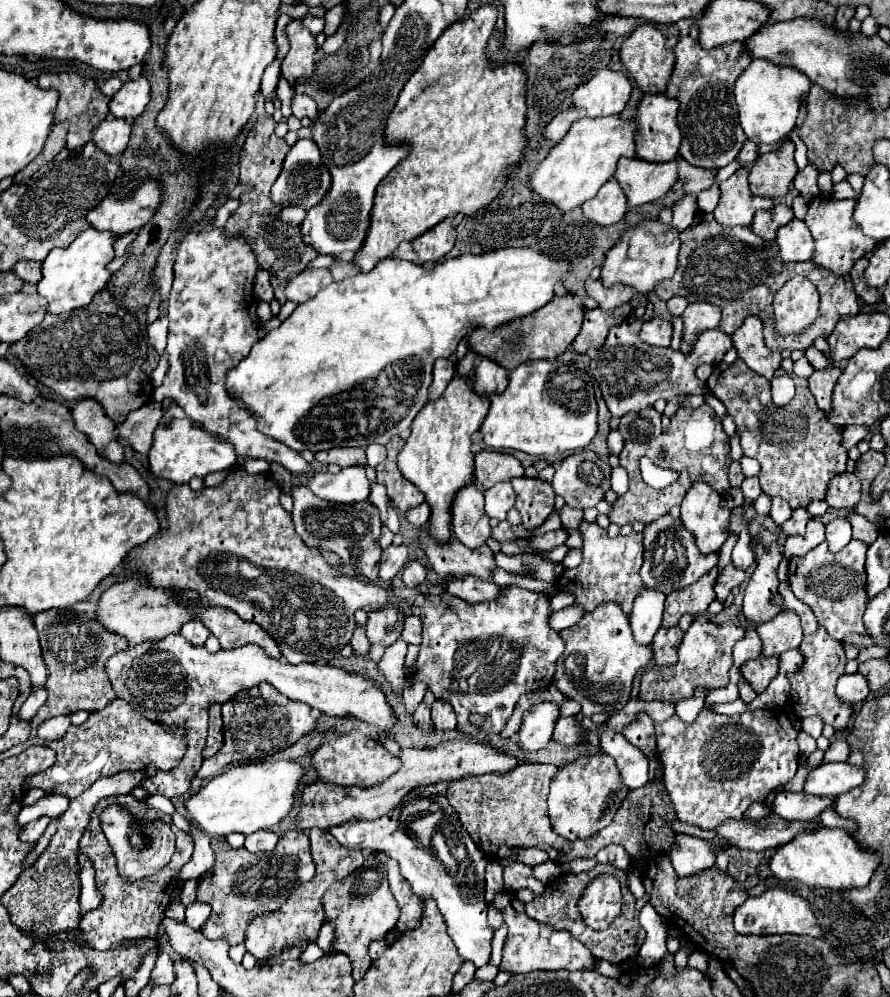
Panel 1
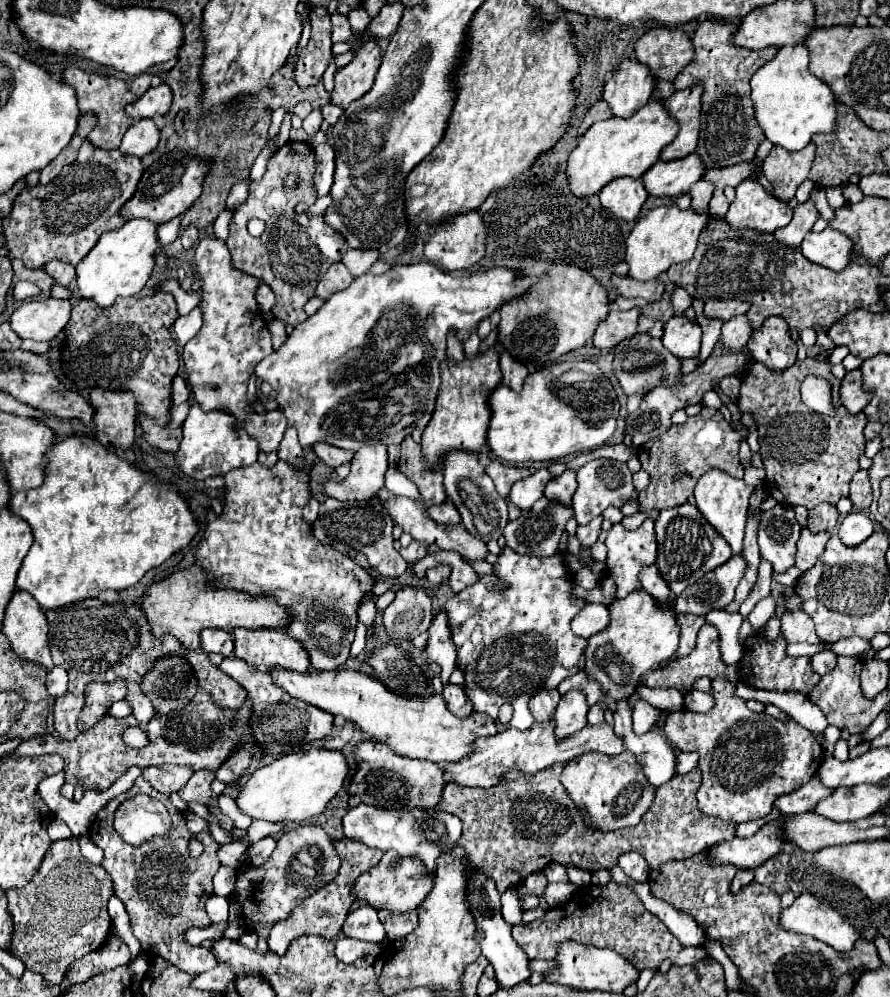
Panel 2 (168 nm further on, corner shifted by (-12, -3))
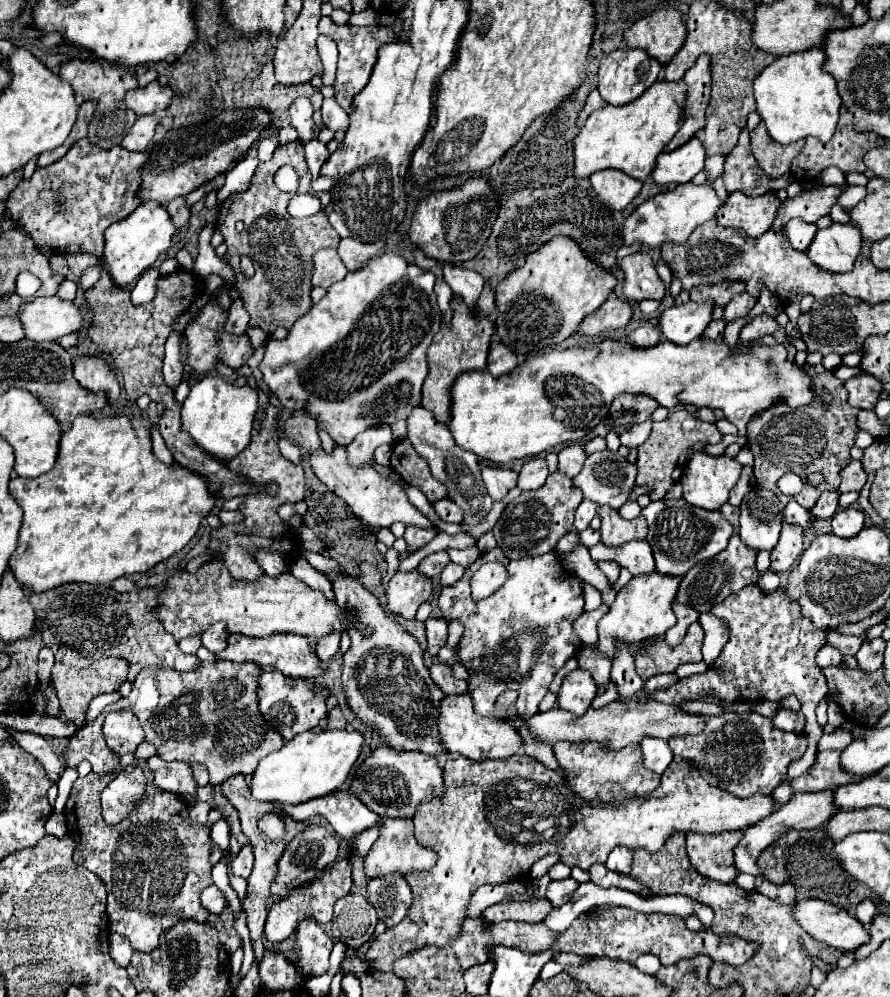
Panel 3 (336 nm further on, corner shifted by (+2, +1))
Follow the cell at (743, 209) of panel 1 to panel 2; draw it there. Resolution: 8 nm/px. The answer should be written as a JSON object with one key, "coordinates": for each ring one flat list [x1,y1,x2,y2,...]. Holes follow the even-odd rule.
{"coordinates":[[744,180,736,188,736,200,730,204,726,222,732,228,752,228,774,232,792,220,792,210,784,200,764,192,758,180]]}

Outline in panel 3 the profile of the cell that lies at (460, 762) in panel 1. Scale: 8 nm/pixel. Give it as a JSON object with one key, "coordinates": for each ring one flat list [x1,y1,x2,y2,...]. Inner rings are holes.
{"coordinates":[[626,700,626,702,610,702,600,710,588,708,584,716,570,716,564,710,548,710,548,712,536,712,528,722,526,728,532,736,532,740,538,740,542,744,556,744,560,740,568,740,574,744,580,742,598,742,606,750,622,750,628,744,638,744,644,736,656,736,668,740,670,736,682,736,682,734,698,734,704,728,704,720,700,720,694,714,682,712,674,704,662,704,656,700]]}

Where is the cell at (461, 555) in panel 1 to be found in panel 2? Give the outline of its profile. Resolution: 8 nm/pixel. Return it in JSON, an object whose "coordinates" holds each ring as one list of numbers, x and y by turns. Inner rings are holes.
{"coordinates":[[382,488,378,492,378,500,388,510,394,524,400,526,414,540,420,540,420,542,426,542,426,544,436,544,436,546,440,546,440,550,454,550,454,552,458,552,458,554,462,554,464,558,470,558,470,560,484,560,486,558,486,552,488,552,486,544,480,538,472,536,462,524,438,524,428,516,424,504,418,504,410,498,404,498,404,496,394,496,386,488]]}

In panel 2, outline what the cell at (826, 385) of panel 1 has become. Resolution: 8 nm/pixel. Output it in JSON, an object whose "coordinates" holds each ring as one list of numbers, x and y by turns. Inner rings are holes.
{"coordinates":[[860,370,848,372,840,388,840,400,848,408,848,412,854,412,854,414,862,412,864,406,870,402,870,398,872,398,872,392,864,390,862,386,862,372]]}

